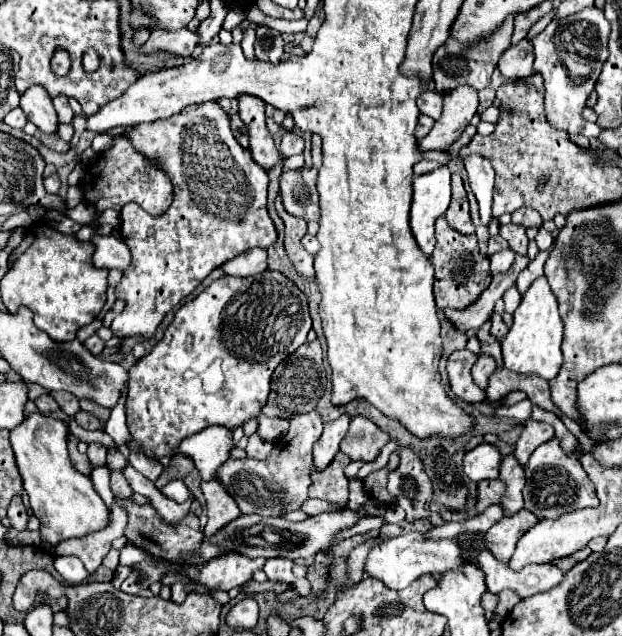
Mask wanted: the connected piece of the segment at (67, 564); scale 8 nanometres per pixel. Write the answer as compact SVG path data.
M69 555L69 557L57 557L55 559L55 569L57 573L69 583L69 585L77 585L81 581L85 581L89 577L87 569L83 567L81 559L75 557L75 555Z

